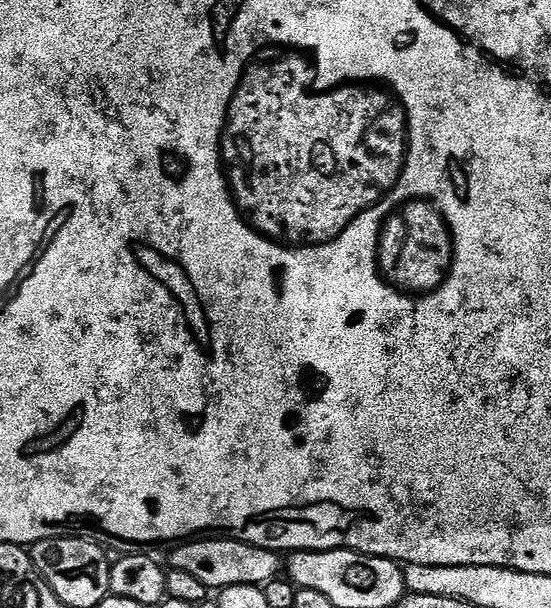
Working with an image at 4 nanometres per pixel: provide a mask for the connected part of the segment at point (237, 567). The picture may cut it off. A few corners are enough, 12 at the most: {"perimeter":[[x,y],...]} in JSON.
{"perimeter":[[202,538],[171,551],[171,569],[219,592],[263,586],[282,570],[275,550]]}

